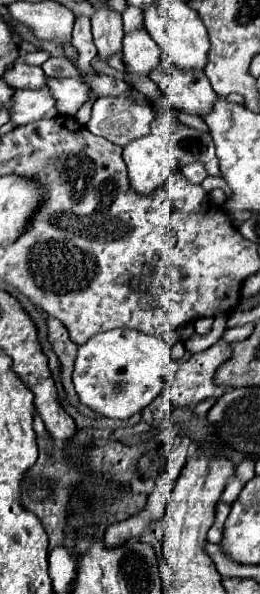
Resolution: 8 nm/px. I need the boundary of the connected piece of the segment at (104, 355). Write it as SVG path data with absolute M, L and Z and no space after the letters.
M111 329L91 337L79 347L73 385L79 401L109 419L129 419L143 411L163 387L167 387L179 371L179 363L171 357L171 347L155 335L139 333L135 329Z

